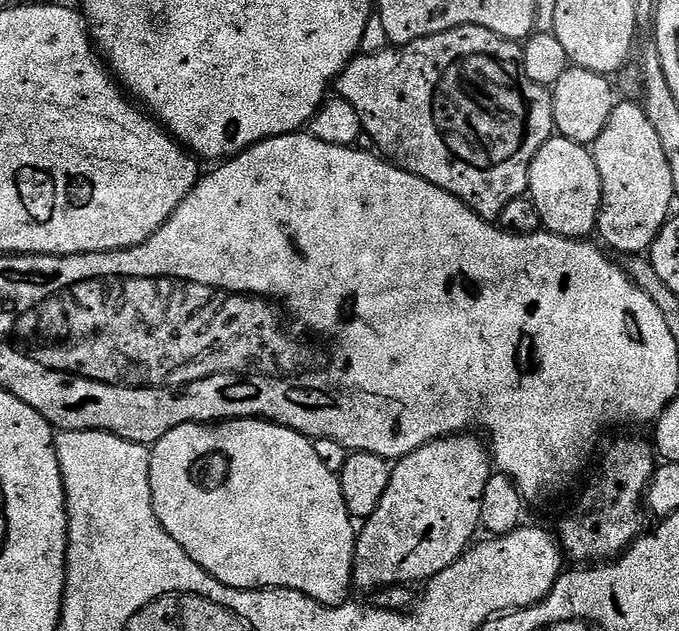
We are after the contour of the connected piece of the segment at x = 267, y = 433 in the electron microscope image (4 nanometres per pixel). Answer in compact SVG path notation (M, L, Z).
M245 418L243 420L221 420L210 424L183 424L170 434L166 434L157 444L151 445L150 458L150 494L154 502L154 514L158 514L158 522L162 522L162 530L186 550L186 554L206 574L210 574L218 582L231 588L259 590L261 588L285 588L298 590L298 594L306 594L306 598L314 598L314 602L324 604L328 608L339 608L349 603L348 591L353 591L352 563L356 557L356 538L358 535L354 517L346 510L346 498L342 498L342 486L339 475L326 470L326 465L314 454L314 443L309 437L298 434L294 430L274 424L270 420Z

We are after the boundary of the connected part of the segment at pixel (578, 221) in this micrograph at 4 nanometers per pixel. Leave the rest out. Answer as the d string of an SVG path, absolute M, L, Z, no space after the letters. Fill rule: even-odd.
M553 135L538 150L530 166L527 195L538 210L543 231L553 232L567 240L582 240L597 231L596 219L600 216L602 182L598 166L585 145Z

